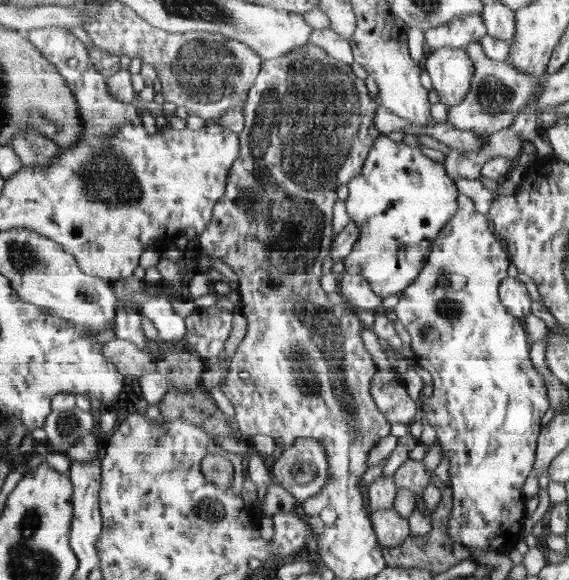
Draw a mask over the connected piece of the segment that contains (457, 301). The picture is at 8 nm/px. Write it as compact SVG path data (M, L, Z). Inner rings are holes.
M463 193L459 194L459 208L457 215L453 221L445 225L443 231L437 236L437 240L433 241L433 249L431 254L427 256L425 267L421 270L421 274L407 288L401 292L399 303L396 307L396 316L404 329L410 334L409 347L413 351L413 356L419 363L420 367L427 370L433 378L433 393L429 397L422 397L421 412L425 414L428 423L436 430L439 445L442 448L442 456L449 460L448 473L450 476L450 489L453 491L453 507L448 521L448 535L450 539L466 548L468 557L474 560L472 552L489 553L493 551L499 555L507 555L513 545L519 541L519 529L523 527L523 499L521 497L521 485L533 465L533 453L536 453L535 439L537 433L540 433L539 419L545 413L545 409L549 409L548 393L545 392L545 383L541 373L533 368L531 357L529 357L529 347L527 347L527 337L525 331L519 323L519 319L512 317L501 305L498 298L497 287L499 281L505 277L505 269L509 267L507 261L507 253L503 249L503 245L495 239L495 235L491 233L487 219L483 215L479 215L475 211L474 205Z

